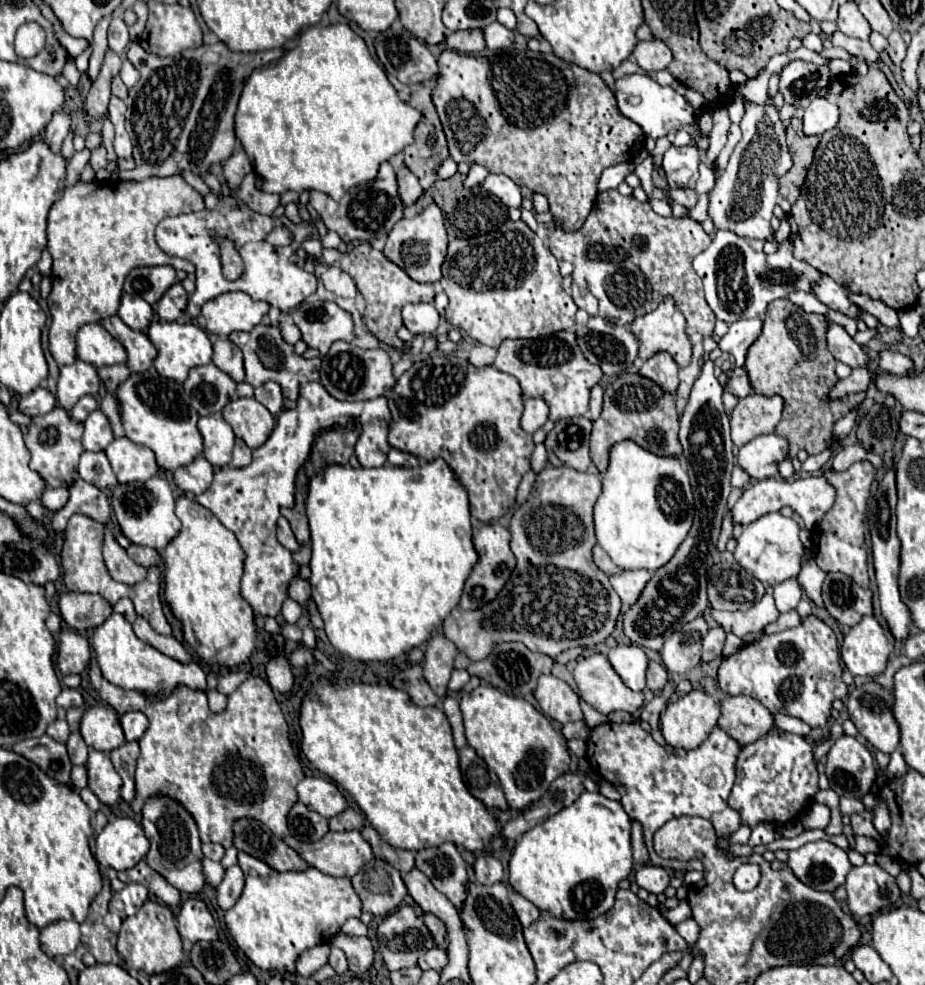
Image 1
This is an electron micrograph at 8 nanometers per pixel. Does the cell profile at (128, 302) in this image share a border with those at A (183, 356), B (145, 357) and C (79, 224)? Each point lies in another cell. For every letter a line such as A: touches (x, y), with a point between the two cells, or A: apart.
A: touches (150, 323)
B: touches (128, 325)
C: touches (119, 303)

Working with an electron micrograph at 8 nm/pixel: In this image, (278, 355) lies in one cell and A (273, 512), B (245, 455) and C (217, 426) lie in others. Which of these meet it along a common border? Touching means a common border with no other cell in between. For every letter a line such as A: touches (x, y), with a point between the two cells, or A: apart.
A: touches (303, 384)
B: apart
C: apart

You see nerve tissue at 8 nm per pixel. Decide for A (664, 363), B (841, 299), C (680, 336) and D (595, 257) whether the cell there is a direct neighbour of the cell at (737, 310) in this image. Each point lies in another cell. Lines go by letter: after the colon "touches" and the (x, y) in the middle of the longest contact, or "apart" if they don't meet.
A: apart
B: touches (816, 281)
C: apart
D: touches (701, 280)

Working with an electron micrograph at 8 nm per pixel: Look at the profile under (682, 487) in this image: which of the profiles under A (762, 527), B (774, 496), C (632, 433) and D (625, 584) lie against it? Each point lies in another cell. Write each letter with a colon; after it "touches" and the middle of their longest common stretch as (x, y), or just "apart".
A: apart
B: apart
C: touches (640, 446)
D: touches (636, 569)

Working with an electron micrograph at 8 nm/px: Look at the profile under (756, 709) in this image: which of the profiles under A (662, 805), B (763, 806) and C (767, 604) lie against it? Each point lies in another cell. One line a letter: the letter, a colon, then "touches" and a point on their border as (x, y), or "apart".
A: touches (729, 734)
B: touches (760, 737)
C: apart

